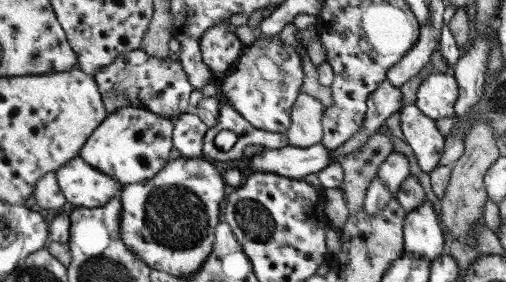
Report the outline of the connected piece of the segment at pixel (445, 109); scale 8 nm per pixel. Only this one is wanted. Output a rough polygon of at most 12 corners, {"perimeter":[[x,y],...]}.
{"perimeter":[[432,73],[414,104],[429,118],[454,115],[454,75]]}

